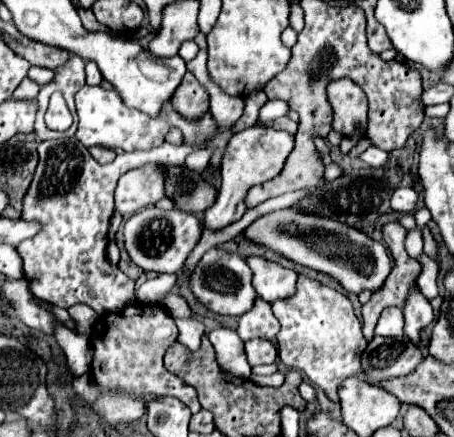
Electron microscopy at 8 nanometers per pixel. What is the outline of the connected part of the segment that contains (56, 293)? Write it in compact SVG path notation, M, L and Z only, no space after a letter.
M75 137L41 141L39 165L29 193L23 199L23 219L41 221L43 229L33 239L17 245L33 297L65 309L75 303L85 303L97 313L111 313L129 305L135 299L135 281L123 271L113 271L105 257L117 179L121 173L151 161L183 165L185 157L193 151L195 147L191 145L177 147L165 143L149 151L124 152L113 163L99 165Z

